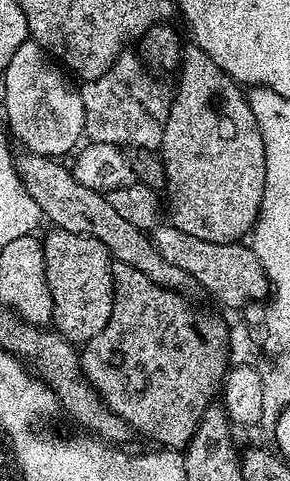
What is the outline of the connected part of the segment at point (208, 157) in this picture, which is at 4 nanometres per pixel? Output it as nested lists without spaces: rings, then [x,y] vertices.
[[[189,50],[180,56],[182,62],[182,75],[178,78],[178,91],[174,94],[174,99],[170,102],[170,111],[165,111],[164,117],[167,124],[164,126],[164,138],[160,153],[162,163],[166,169],[165,193],[170,194],[170,204],[168,200],[168,218],[172,225],[180,232],[188,232],[188,236],[196,236],[200,240],[208,240],[212,244],[228,244],[229,242],[241,243],[242,238],[251,233],[254,223],[258,220],[258,213],[262,207],[262,197],[264,196],[264,184],[266,183],[266,153],[264,152],[264,136],[260,136],[260,124],[256,124],[256,116],[252,116],[249,97],[244,93],[243,87],[229,78],[225,72],[219,72],[216,64],[206,61],[203,54],[198,50]]]

